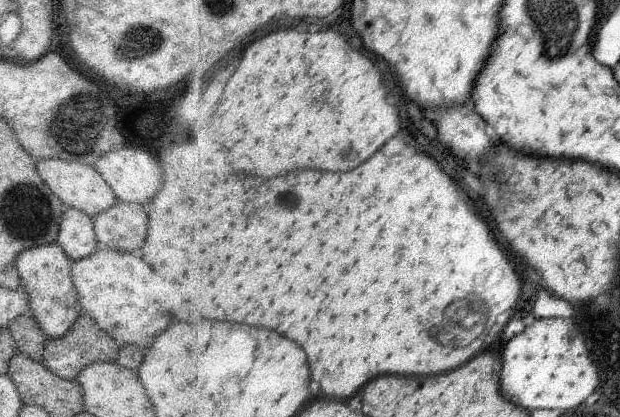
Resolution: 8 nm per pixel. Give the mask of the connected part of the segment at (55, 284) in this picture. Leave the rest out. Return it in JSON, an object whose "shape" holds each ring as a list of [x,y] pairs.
{"shape":[[[57,243],[34,247],[17,256],[16,268],[24,282],[22,288],[30,297],[28,309],[48,337],[63,337],[79,317],[80,303],[72,284],[73,266]]]}

